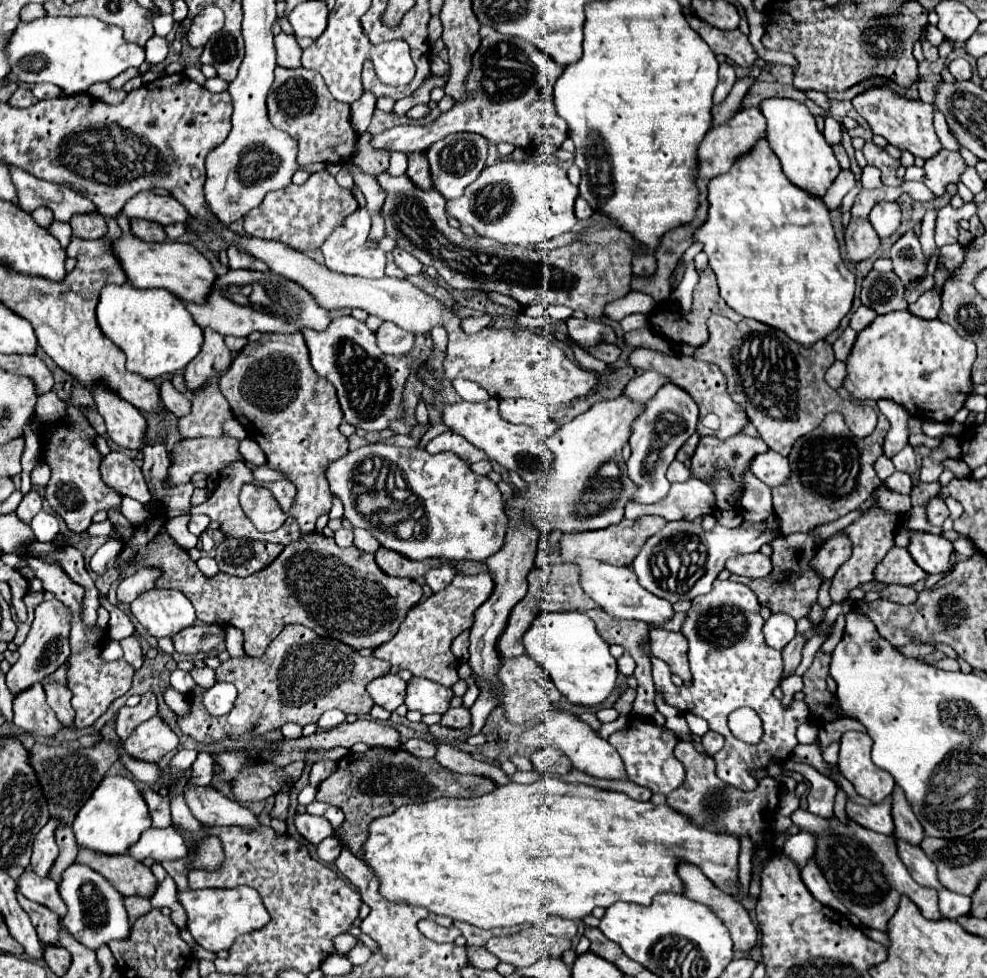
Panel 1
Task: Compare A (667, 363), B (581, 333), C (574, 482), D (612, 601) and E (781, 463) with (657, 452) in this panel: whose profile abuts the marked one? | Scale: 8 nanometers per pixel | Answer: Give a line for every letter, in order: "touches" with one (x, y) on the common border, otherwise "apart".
A: touches (693, 401)
B: apart
C: touches (632, 480)
D: apart
E: apart

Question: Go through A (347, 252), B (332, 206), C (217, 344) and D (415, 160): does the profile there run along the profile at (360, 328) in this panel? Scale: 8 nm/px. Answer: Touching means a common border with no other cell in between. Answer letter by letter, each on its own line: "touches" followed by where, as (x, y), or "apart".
A: apart
B: apart
C: apart
D: apart

